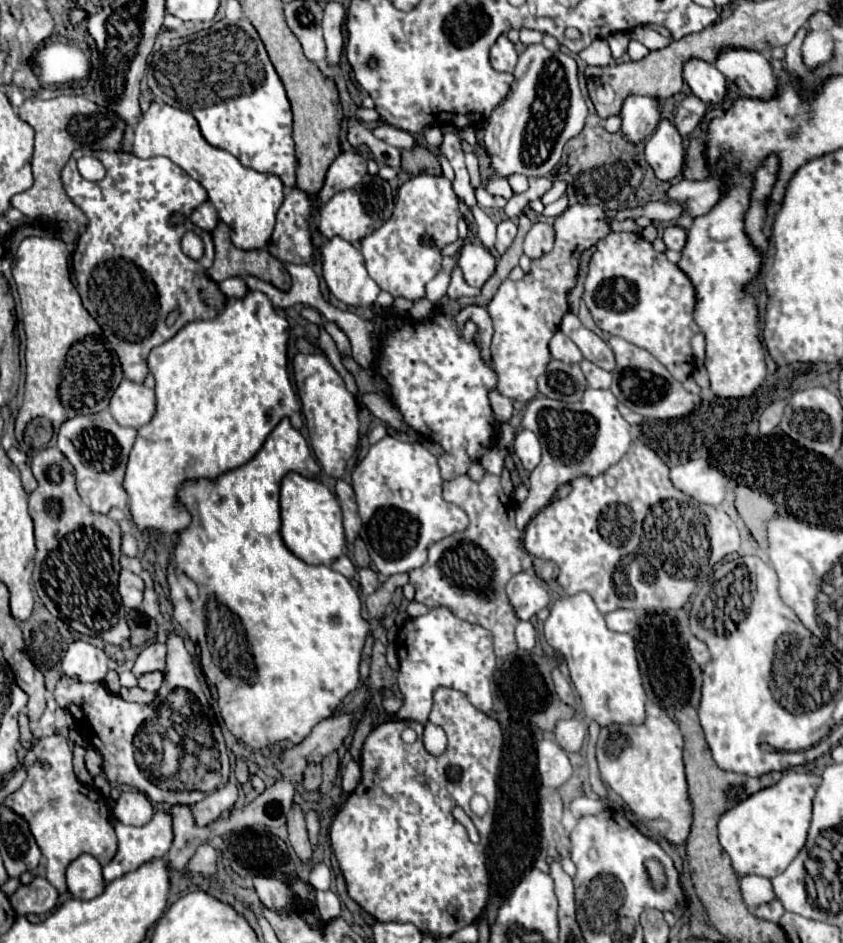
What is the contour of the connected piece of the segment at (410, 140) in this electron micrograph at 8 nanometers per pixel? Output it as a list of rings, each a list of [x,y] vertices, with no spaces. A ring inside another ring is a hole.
[[[380,123],[376,129],[374,129],[374,135],[382,141],[386,141],[388,145],[392,147],[398,147],[398,149],[414,149],[416,147],[416,137],[408,131],[402,131],[402,129],[396,129],[396,127],[390,127],[386,123]]]

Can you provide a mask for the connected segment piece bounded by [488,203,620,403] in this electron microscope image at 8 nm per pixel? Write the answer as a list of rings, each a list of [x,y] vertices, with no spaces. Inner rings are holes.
[[[576,203],[572,207],[568,207],[562,215],[558,215],[554,219],[554,233],[556,233],[556,241],[554,241],[554,249],[546,255],[542,255],[540,259],[532,259],[530,265],[530,273],[524,275],[520,281],[510,281],[506,279],[498,293],[494,295],[494,299],[488,305],[488,313],[492,317],[494,323],[494,339],[492,339],[492,361],[494,361],[494,371],[498,375],[498,385],[496,389],[514,401],[520,403],[528,403],[530,399],[534,399],[538,395],[536,389],[536,379],[546,371],[548,363],[552,361],[548,343],[554,337],[554,333],[560,327],[562,317],[568,313],[568,293],[576,287],[576,277],[578,277],[578,265],[580,265],[580,255],[590,249],[592,245],[596,245],[600,239],[604,239],[610,233],[610,223],[616,217],[616,213],[620,211],[620,207],[616,209],[602,209],[600,205],[582,205]]]

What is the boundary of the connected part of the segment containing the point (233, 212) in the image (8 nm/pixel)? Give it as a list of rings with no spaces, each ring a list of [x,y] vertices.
[[[154,101],[144,113],[142,121],[136,125],[132,145],[136,157],[148,159],[162,155],[190,173],[208,191],[210,203],[218,209],[220,219],[230,227],[232,243],[238,249],[266,249],[274,231],[276,213],[284,201],[284,185],[276,175],[242,167],[228,151],[208,145],[198,129],[198,121],[188,111],[180,111],[162,101]]]

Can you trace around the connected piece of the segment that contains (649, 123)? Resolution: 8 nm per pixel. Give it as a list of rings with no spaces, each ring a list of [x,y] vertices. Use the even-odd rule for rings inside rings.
[[[630,97],[622,107],[622,133],[630,143],[642,141],[646,135],[652,135],[656,125],[662,119],[664,101],[652,97]]]

